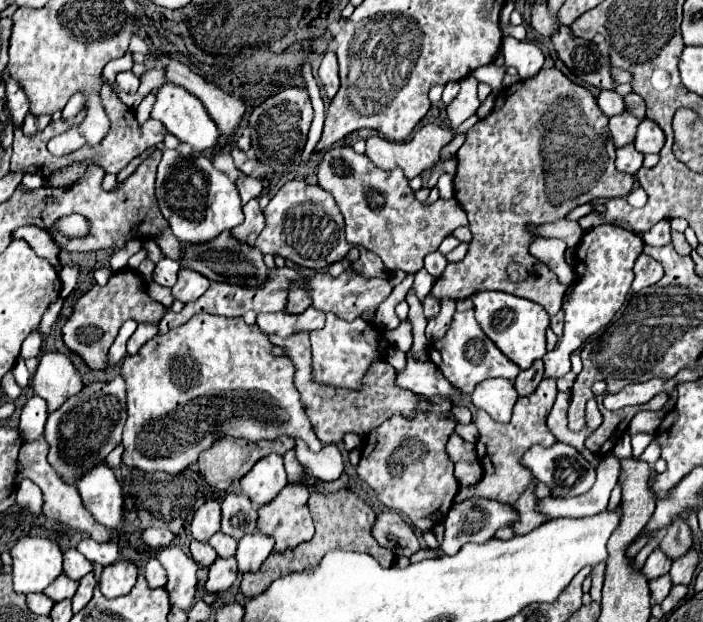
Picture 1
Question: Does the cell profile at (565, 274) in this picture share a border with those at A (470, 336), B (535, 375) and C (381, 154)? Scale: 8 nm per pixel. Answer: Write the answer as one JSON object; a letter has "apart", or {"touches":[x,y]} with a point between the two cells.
{"A":"apart","B":"apart","C":"apart"}

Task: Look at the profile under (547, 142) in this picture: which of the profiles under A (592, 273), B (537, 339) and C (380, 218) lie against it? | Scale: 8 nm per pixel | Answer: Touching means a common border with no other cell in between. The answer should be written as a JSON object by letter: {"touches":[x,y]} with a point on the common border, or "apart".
{"A":{"touches":[564,298]},"B":{"touches":[518,297]},"C":{"touches":[463,208]}}

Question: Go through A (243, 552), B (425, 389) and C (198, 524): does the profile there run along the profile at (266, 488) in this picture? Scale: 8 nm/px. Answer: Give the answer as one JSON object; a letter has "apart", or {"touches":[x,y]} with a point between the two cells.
{"A":"apart","B":"apart","C":"apart"}

